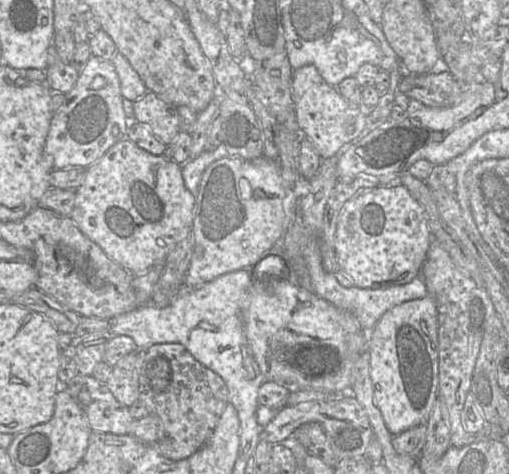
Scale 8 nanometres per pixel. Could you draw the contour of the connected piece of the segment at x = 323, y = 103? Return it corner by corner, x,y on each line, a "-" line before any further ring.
313,65
295,69
292,74
292,100
299,128
308,137
322,160
338,155
366,131
367,110
350,104
336,89
327,84

